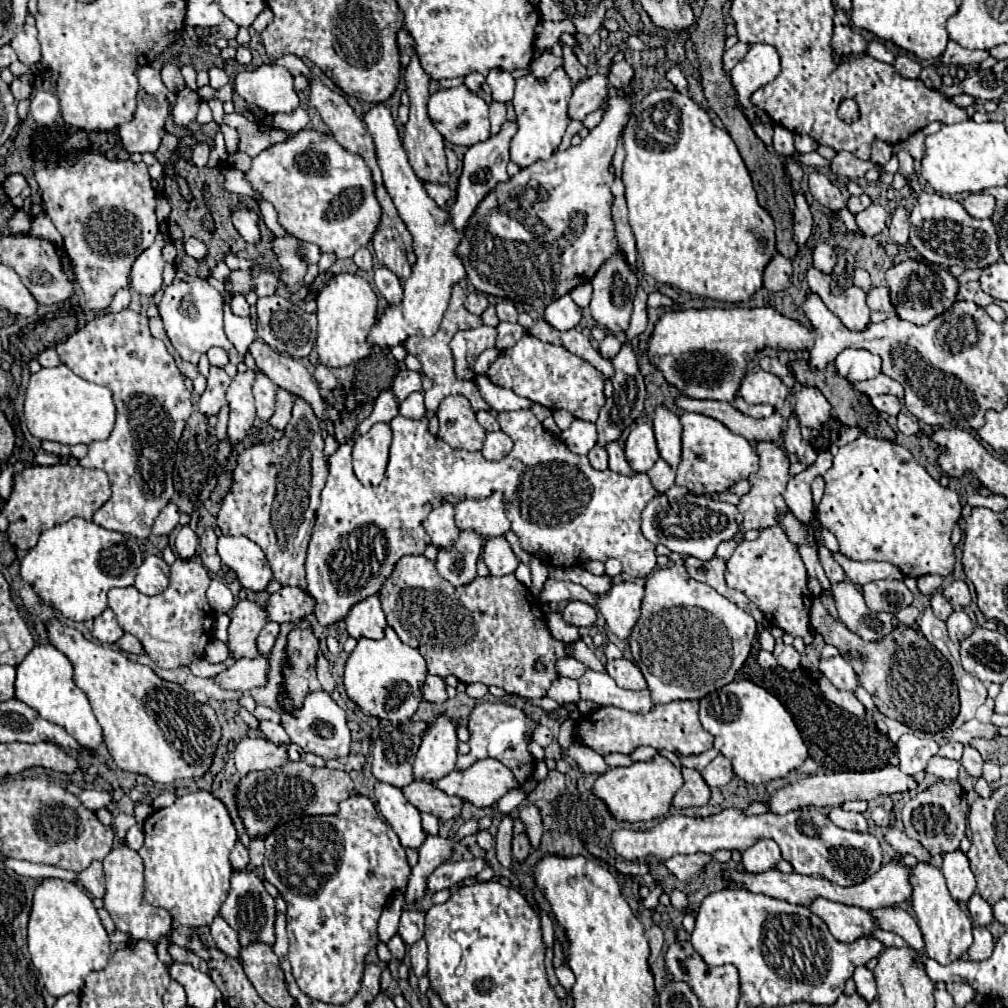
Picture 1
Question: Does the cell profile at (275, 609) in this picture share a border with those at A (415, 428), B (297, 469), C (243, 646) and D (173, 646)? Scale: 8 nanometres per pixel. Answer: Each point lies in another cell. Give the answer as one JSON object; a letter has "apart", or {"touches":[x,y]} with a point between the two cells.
{"A":{"touches":[314,599]},"B":{"touches":[295,585]},"C":{"touches":[267,613]},"D":"apart"}

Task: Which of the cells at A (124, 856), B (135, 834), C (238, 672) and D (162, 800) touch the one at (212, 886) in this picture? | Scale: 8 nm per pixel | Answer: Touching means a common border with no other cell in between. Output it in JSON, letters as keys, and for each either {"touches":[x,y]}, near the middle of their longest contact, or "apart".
{"A":{"touches":[143,890]},"B":{"touches":[143,837]},"C":"apart","D":{"touches":[166,806]}}

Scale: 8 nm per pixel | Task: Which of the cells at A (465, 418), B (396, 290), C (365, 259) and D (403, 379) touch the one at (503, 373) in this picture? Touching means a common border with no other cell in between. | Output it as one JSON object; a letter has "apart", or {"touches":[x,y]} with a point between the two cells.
{"A":"apart","B":"apart","C":"apart","D":"apart"}

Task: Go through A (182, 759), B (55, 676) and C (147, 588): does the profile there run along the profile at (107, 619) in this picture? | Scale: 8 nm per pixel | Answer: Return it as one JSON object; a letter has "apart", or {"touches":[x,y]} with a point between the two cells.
{"A":{"touches":[103,643]},"B":"apart","C":"apart"}

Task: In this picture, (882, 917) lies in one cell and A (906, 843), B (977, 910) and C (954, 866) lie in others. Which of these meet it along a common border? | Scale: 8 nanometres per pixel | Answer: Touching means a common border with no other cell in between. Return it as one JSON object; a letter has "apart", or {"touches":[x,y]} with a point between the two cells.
{"A":"apart","B":"apart","C":"apart"}

